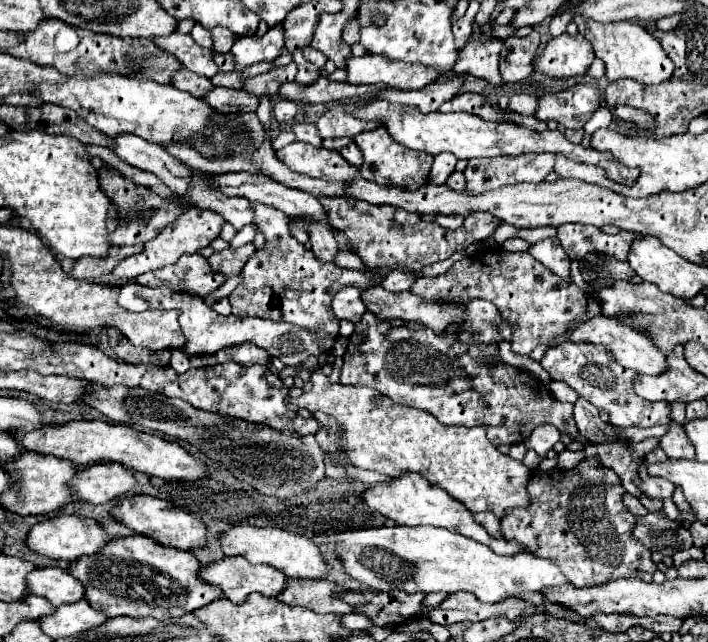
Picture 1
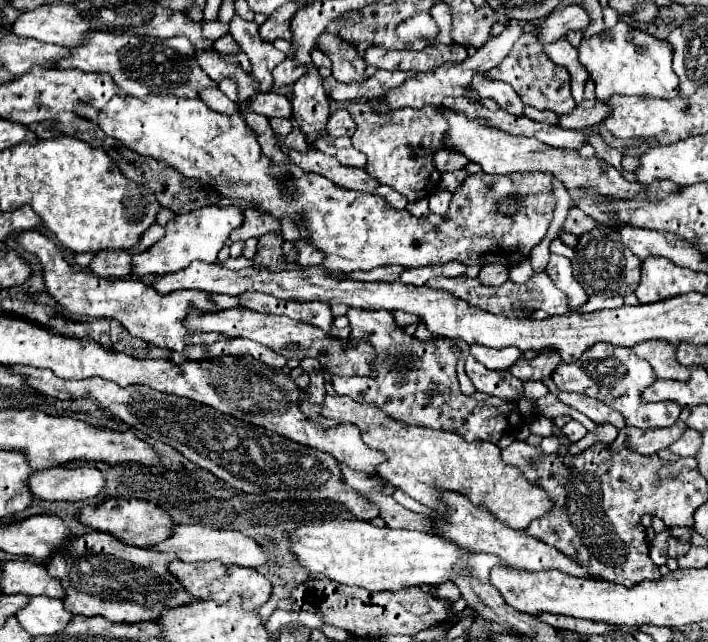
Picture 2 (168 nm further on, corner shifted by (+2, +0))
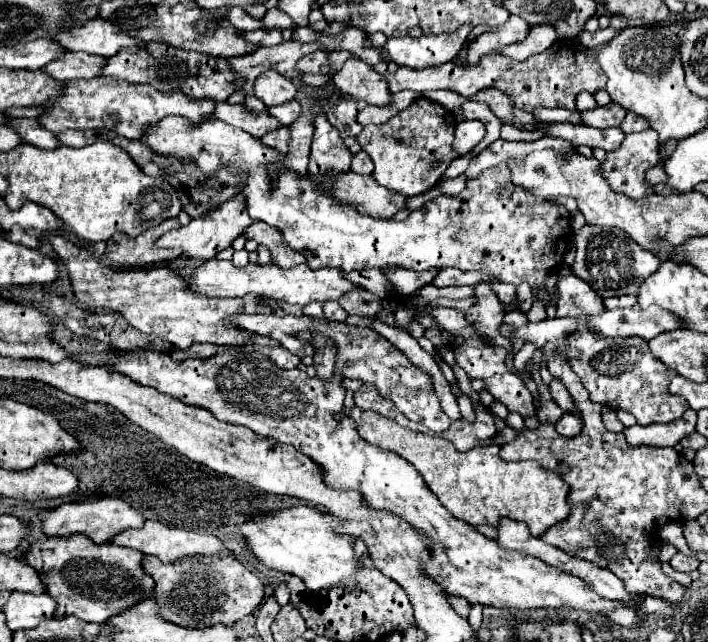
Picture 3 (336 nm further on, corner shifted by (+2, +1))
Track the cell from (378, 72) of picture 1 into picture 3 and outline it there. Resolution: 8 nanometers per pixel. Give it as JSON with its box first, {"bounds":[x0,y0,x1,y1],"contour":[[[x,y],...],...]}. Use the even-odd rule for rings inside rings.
{"bounds":[386,25,472,69],"contour":[[[462,25],[454,33],[446,35],[422,35],[422,37],[398,37],[388,39],[386,51],[394,63],[412,69],[434,67],[452,61],[468,39],[472,25]]]}

